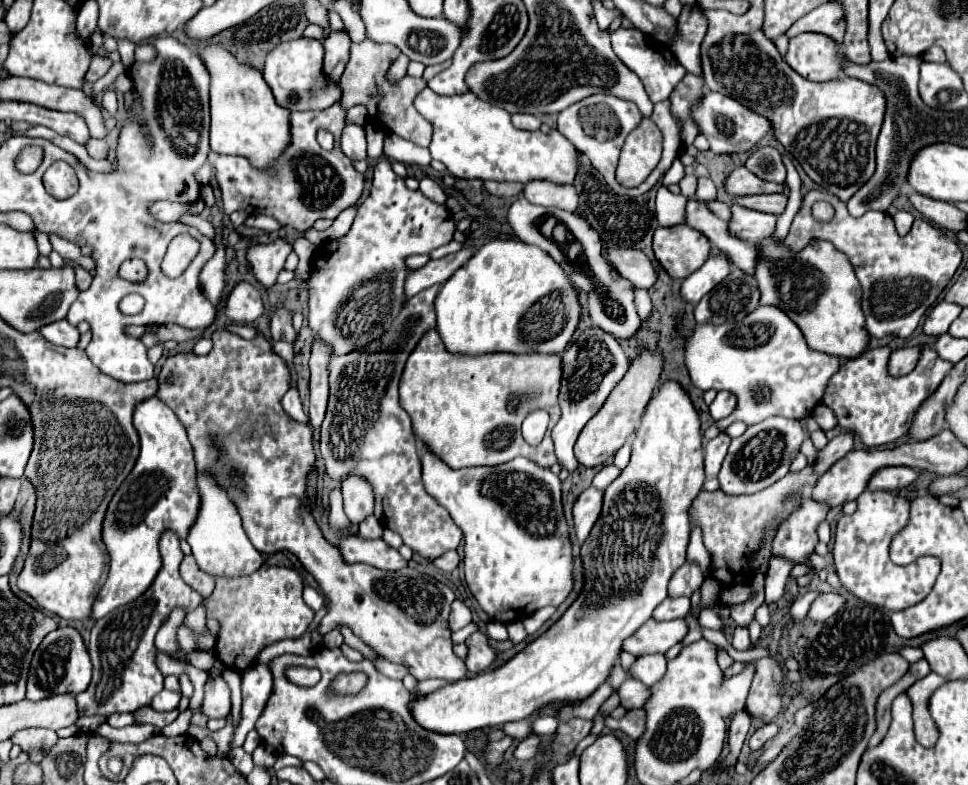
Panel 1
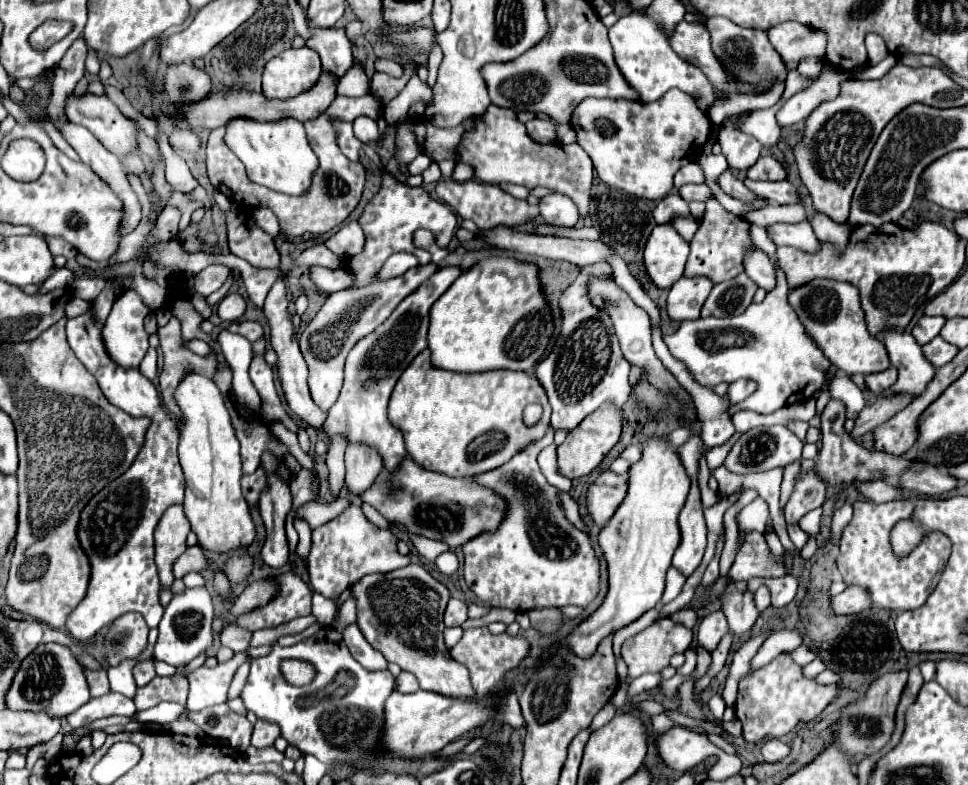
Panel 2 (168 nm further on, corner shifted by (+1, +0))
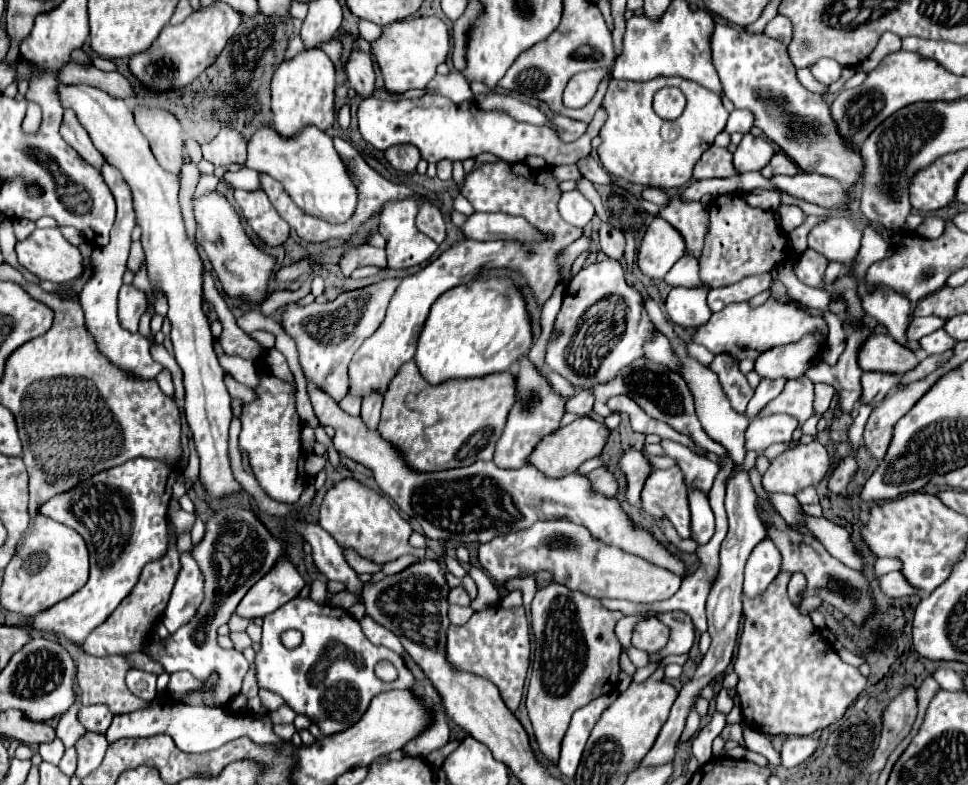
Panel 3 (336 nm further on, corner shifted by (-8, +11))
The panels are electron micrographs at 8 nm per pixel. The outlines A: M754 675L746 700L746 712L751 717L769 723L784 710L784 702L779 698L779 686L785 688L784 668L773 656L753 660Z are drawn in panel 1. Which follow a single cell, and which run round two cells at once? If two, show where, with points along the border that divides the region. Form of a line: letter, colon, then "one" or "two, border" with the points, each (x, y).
A: one

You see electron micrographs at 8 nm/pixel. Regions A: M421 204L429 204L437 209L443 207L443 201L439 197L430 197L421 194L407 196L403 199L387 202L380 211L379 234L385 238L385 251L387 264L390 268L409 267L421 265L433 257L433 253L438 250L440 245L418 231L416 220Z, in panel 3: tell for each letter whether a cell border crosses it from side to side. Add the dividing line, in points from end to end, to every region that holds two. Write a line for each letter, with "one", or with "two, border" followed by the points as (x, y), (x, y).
A: one

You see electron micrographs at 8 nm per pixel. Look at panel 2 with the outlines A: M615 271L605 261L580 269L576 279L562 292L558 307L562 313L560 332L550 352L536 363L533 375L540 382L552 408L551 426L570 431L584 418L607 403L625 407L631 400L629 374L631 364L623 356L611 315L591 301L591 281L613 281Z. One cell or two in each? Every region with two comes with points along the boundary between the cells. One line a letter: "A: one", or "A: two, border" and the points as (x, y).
A: one

